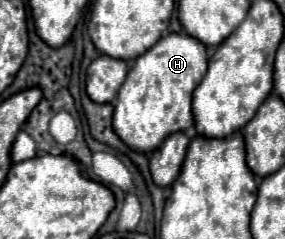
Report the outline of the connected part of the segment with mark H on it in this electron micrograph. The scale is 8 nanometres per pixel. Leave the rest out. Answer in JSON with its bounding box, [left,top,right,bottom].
[112,34,208,152]

